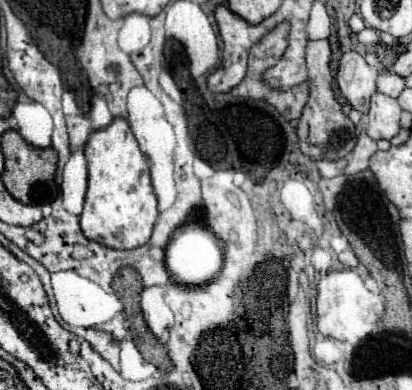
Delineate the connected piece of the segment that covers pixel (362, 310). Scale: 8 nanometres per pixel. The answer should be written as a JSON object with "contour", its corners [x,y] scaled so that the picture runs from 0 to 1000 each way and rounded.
{"contour":[[[811,692],[777,713],[772,723],[772,846],[786,862],[830,867],[859,887],[869,887],[879,872],[888,872],[908,846],[917,815],[932,805],[932,759],[898,749],[879,713],[854,692]]]}

